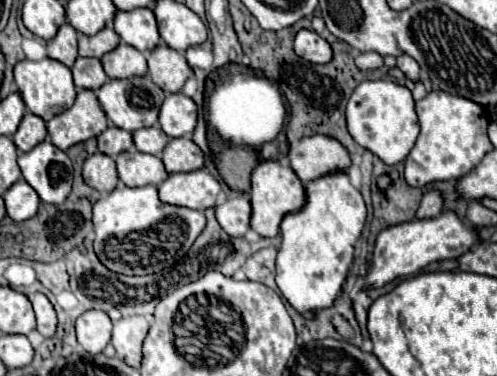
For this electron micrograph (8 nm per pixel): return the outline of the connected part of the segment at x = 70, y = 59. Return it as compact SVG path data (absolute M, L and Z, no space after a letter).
M65 22L59 28L57 36L47 42L47 56L53 58L53 60L63 62L69 68L75 64L75 58L77 58L77 30L69 22Z

